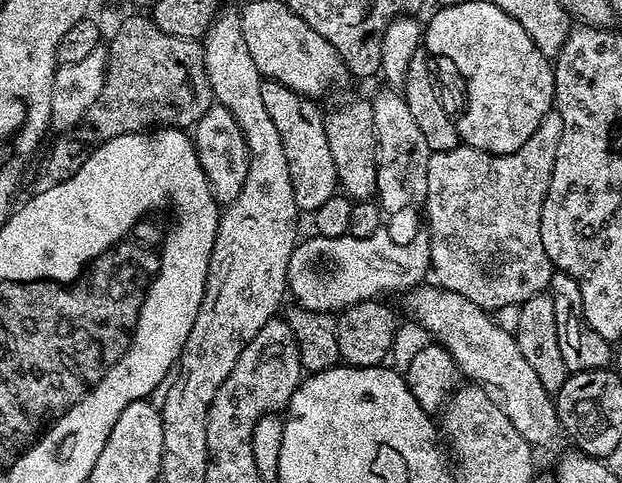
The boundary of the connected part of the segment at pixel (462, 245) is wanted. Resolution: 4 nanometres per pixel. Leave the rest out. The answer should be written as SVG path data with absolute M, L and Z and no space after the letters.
M554 109L543 117L539 129L535 129L535 133L531 133L531 137L527 137L527 141L519 149L515 149L515 153L511 153L510 155L492 155L486 151L480 151L474 147L464 145L458 145L450 151L432 152L427 166L427 191L423 206L423 215L426 220L429 218L429 228L427 228L427 234L429 236L429 262L431 264L432 278L437 278L434 279L436 286L445 287L451 293L459 293L463 297L467 297L467 301L471 301L475 305L485 308L490 313L497 312L503 305L523 304L531 297L544 295L548 292L549 282L555 268L547 257L547 249L543 249L541 218L543 217L545 198L549 192L549 182L553 176L556 149L559 146L559 139L562 134L563 120L556 109Z

